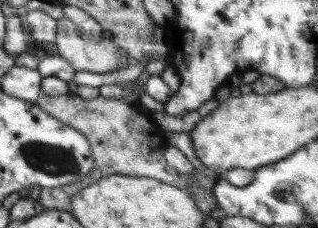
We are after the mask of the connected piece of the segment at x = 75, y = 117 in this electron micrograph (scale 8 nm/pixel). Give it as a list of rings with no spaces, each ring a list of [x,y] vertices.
[[[43,94],[37,98],[35,104],[65,126],[71,126],[84,133],[94,159],[93,169],[75,184],[41,189],[38,203],[45,210],[70,212],[71,200],[75,194],[83,187],[112,174],[154,178],[181,189],[189,188],[189,176],[180,174],[164,158],[164,150],[170,146],[168,133],[154,122],[151,114],[145,113],[139,106],[126,104],[113,97],[104,98],[100,95],[95,100],[86,101],[71,94],[56,97]]]

